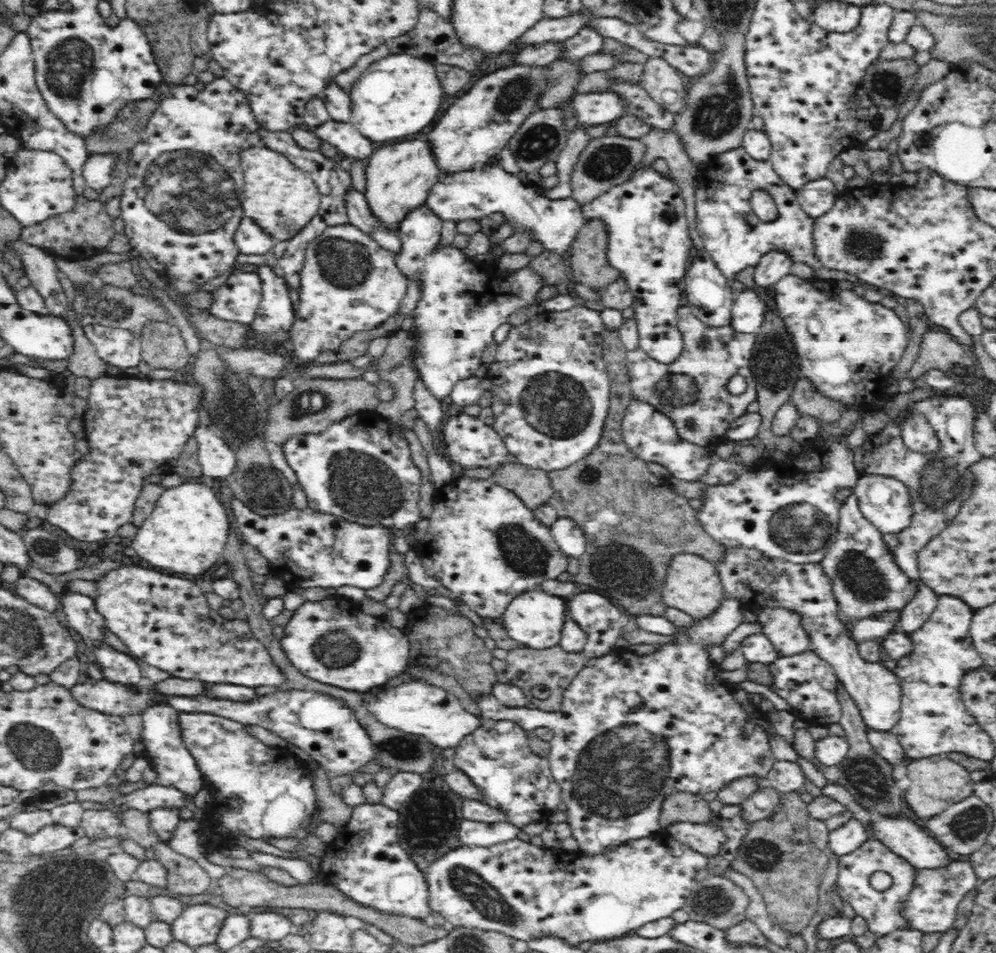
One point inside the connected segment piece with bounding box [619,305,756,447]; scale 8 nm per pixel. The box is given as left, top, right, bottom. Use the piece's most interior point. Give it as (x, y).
(692, 390)

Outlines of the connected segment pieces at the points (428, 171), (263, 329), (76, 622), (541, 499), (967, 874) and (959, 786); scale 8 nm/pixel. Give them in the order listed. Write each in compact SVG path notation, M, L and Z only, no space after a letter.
M430 140L400 142L388 148L380 148L373 156L366 171L367 189L364 193L373 213L396 229L409 212L424 205L430 188L442 174L436 145L430 144Z
M268 265L260 266L257 273L262 277L263 297L257 316L248 325L250 332L247 333L247 348L276 352L278 348L284 348L288 340L293 340L293 324L297 319L297 314L294 312L294 304L290 299L287 281L278 277Z
M66 589L60 604L69 626L82 636L87 646L90 647L92 640L102 640L103 618L95 610L93 597Z
M506 461L495 467L492 479L513 489L532 510L548 502L554 492L548 471L533 469L520 462Z
M954 860L948 871L915 870L914 882L910 886L910 892L902 898L898 913L910 928L945 934L952 929L958 902L974 892L979 882L971 863L967 861Z
M946 756L913 759L907 768L907 776L911 780L911 785L905 792L905 800L918 816L931 818L944 812L950 805L974 795L974 780L971 778L971 772Z

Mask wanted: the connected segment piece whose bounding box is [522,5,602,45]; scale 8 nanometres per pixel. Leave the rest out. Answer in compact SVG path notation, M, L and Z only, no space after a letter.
M581 5L570 12L568 16L544 18L534 25L526 36L522 36L522 44L532 45L542 42L566 41L578 36L584 28L593 27L593 24L602 16L594 14L591 8Z

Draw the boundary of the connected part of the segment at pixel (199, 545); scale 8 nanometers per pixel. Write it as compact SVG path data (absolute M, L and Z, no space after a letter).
M182 483L164 491L154 512L142 522L131 541L134 552L152 566L171 574L198 576L220 558L229 536L229 519L217 493L203 483Z

